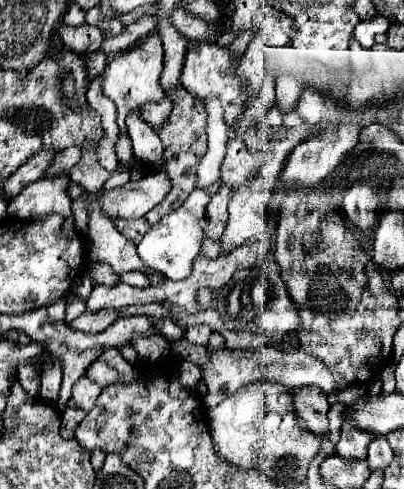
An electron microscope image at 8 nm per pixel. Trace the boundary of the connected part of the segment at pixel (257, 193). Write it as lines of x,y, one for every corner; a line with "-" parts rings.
254,174
246,184
238,186
228,204
228,226
220,238
222,254
242,246
256,236
256,226
264,216
272,198
272,190
266,188
260,174

